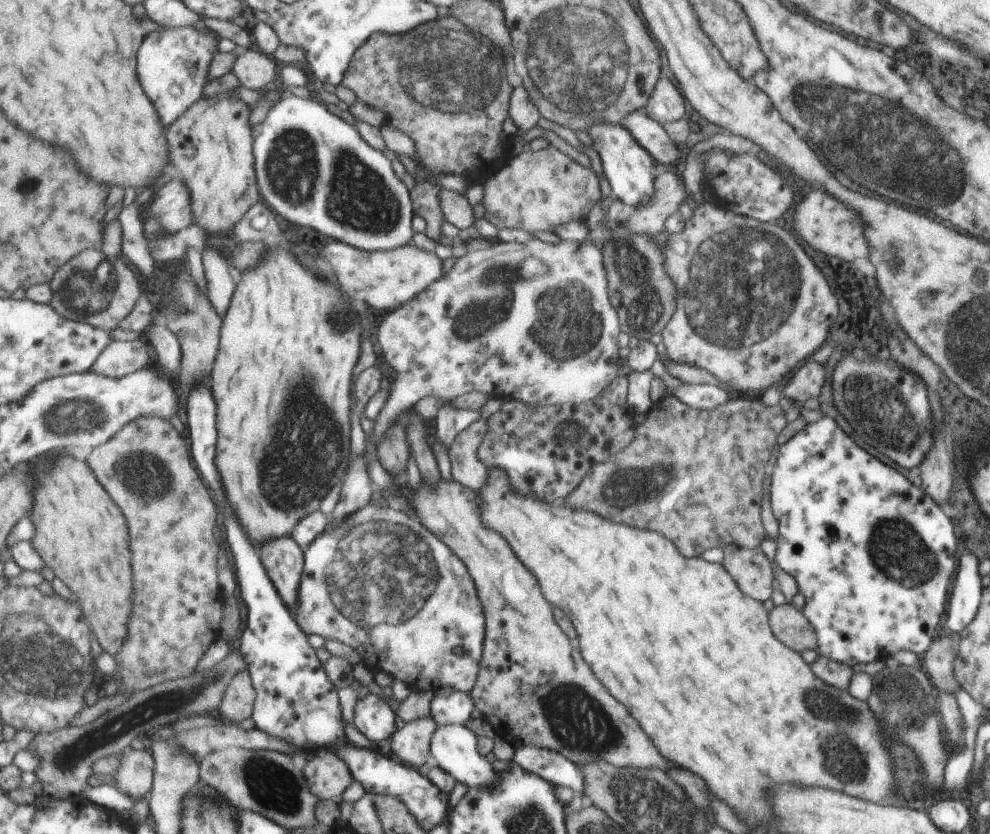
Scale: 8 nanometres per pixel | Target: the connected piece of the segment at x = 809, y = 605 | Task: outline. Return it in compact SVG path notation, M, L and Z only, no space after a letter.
M822 417L816 422L807 423L807 426L794 434L787 442L779 445L777 455L771 463L770 480L770 507L779 528L774 540L775 556L774 564L783 572L793 576L798 591L804 596L802 606L803 616L808 620L812 637L816 639L816 652L818 655L827 656L829 660L835 660L845 664L845 666L855 666L855 664L867 664L872 660L883 659L894 652L909 650L913 654L923 656L935 628L943 616L945 604L947 602L947 592L953 582L955 566L957 566L957 540L953 534L953 524L949 518L939 510L939 506L931 500L931 497L909 484L901 474L893 472L883 464L879 458L871 456L855 444L854 439L849 438L840 425L833 418Z

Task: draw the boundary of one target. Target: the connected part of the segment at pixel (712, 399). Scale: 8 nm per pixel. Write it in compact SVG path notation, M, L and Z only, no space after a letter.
M682 383L672 390L672 396L692 409L713 410L729 402L726 391L718 386L709 384L687 384Z

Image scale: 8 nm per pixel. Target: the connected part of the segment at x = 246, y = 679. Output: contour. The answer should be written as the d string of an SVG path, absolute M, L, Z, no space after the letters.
M243 670L229 684L223 702L219 708L220 720L225 723L240 724L252 718L257 700L257 691L250 670Z

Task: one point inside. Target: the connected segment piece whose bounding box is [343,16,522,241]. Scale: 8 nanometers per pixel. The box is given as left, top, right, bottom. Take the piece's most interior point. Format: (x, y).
(450, 98)

